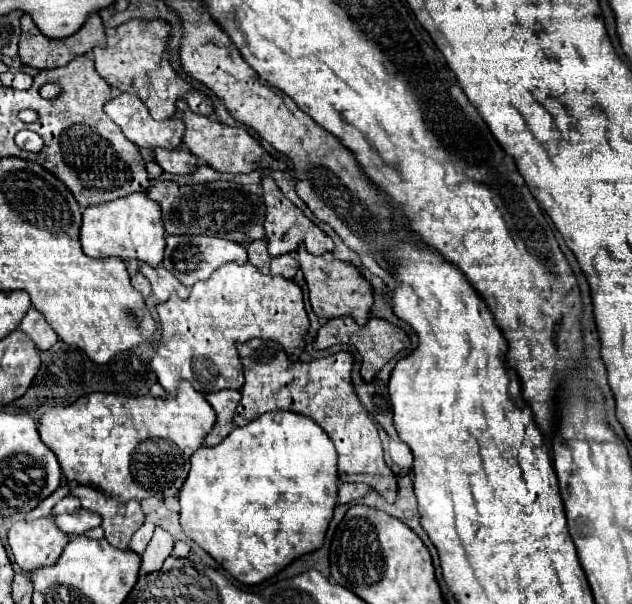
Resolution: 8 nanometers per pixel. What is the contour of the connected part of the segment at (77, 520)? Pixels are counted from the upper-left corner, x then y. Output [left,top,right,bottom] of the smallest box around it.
[54,510,102,536]

